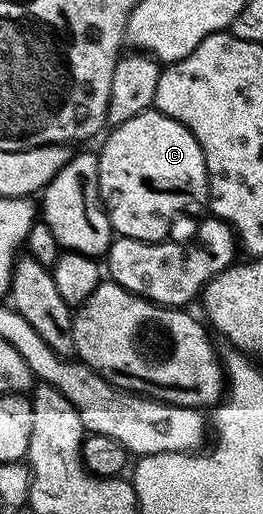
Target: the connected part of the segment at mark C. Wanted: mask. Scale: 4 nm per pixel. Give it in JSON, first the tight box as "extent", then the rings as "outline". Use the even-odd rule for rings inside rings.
{"extent":[98,108,208,242],"outline":[[[152,108],[125,120],[125,124],[114,127],[112,134],[103,142],[103,151],[98,151],[99,193],[102,197],[111,229],[120,238],[136,238],[142,242],[161,242],[183,213],[191,214],[208,205],[207,165],[201,152],[201,144],[177,120],[160,114]]]}

